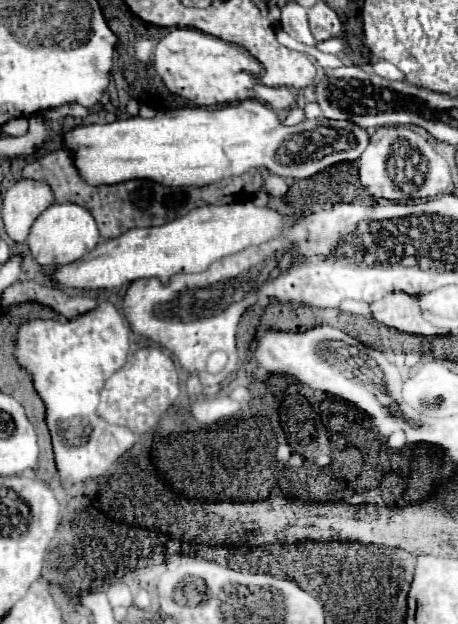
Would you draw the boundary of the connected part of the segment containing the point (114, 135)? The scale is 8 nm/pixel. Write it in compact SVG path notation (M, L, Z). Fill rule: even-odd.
M242 100L220 108L176 108L154 118L134 116L112 124L78 126L64 136L64 144L76 152L76 168L92 186L148 178L180 188L208 186L262 166L284 178L310 178L340 162L360 160L368 138L370 134L350 120L316 118L286 126L266 104Z

